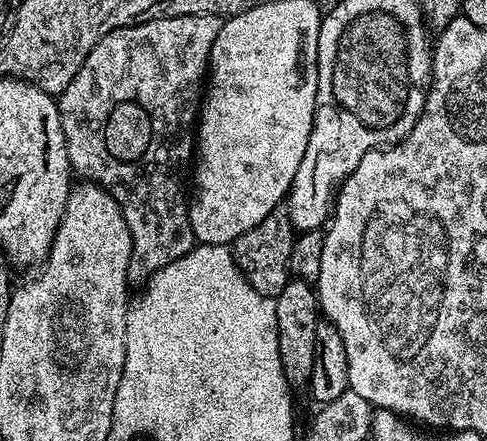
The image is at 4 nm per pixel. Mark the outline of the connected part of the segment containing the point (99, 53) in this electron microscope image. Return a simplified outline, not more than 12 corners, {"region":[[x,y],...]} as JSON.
{"region":[[218,16],[102,36],[59,93],[71,171],[128,281],[195,247],[193,133]]}

